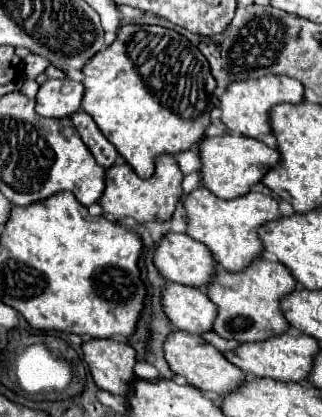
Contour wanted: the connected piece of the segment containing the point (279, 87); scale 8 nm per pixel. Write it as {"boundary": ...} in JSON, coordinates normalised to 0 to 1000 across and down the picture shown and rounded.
{"boundary":[[[814,182],[789,192],[727,197],[683,235],[689,293],[714,307],[714,317],[752,317],[758,326],[801,331],[814,321],[845,321],[845,297],[839,297],[845,254],[932,249],[932,245],[944,245],[944,201],[901,182]]]}

